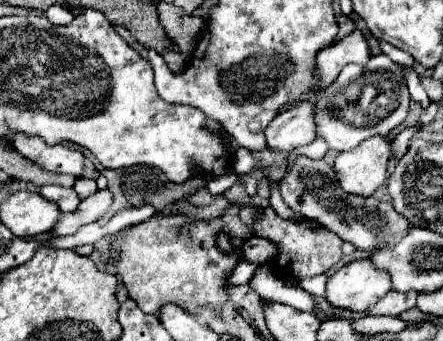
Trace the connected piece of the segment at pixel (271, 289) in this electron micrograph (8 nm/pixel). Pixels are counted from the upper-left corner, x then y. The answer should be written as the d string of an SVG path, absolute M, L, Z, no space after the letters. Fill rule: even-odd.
M262 265L256 269L254 277L248 281L248 287L252 291L256 291L260 297L266 297L266 299L272 299L272 301L278 301L278 303L286 303L290 307L296 307L300 311L308 311L308 313L316 313L320 317L320 321L326 321L326 319L340 319L336 315L326 315L326 313L320 313L312 295L308 295L300 285L296 283L290 283L286 281L284 277L276 275L270 265Z

